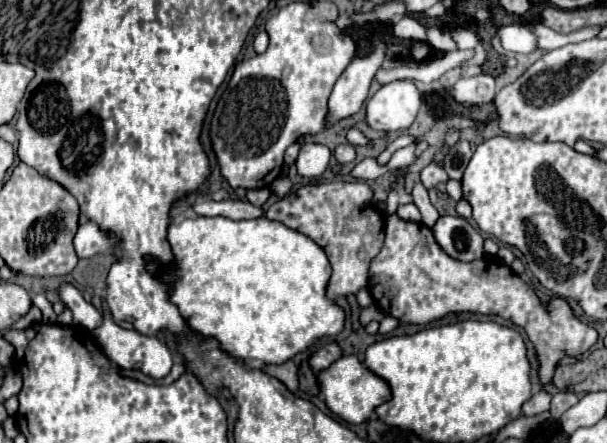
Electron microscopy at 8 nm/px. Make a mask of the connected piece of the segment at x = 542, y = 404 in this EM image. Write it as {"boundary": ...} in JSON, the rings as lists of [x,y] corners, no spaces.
{"boundary":[[[538,391],[536,395],[532,395],[524,405],[522,405],[522,415],[524,417],[534,417],[540,413],[550,411],[550,393],[546,391]]]}

